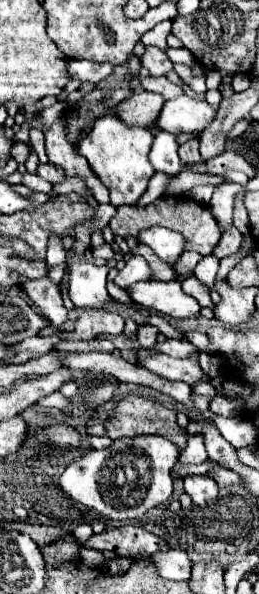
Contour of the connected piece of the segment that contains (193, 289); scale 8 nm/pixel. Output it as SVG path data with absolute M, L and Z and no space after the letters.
M188 275L186 279L182 279L182 287L184 287L184 291L186 291L188 295L192 295L202 307L214 309L214 303L212 303L212 299L210 299L210 291L208 291L194 275Z

